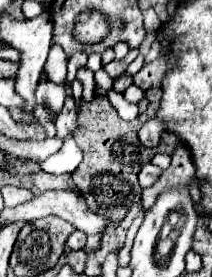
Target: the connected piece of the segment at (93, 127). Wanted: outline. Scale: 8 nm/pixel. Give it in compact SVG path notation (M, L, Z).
M149 89L147 91L149 107L143 115L139 115L135 121L123 121L117 111L109 105L107 97L93 97L91 103L81 101L81 113L77 117L77 129L75 129L75 141L79 149L83 151L83 161L71 175L81 197L85 199L85 205L89 211L97 211L97 215L105 215L105 221L109 227L113 227L117 221L121 221L127 211L137 205L141 199L141 187L137 183L137 173L139 169L153 159L157 153L167 153L171 155L175 151L177 139L173 135L163 135L163 141L155 149L147 149L137 141L137 131L141 125L149 119L155 117L161 101L161 89Z

